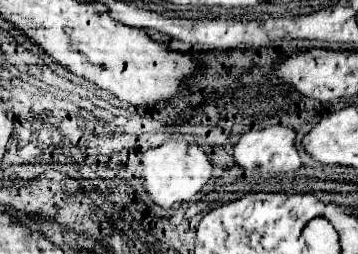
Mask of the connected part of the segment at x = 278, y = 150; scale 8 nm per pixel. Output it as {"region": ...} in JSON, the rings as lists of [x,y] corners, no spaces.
{"region":[[[275,124],[263,130],[249,130],[241,136],[241,140],[235,144],[233,156],[235,164],[239,164],[245,170],[257,170],[267,176],[281,176],[297,170],[301,166],[301,158],[295,146],[297,132],[285,124]]]}

